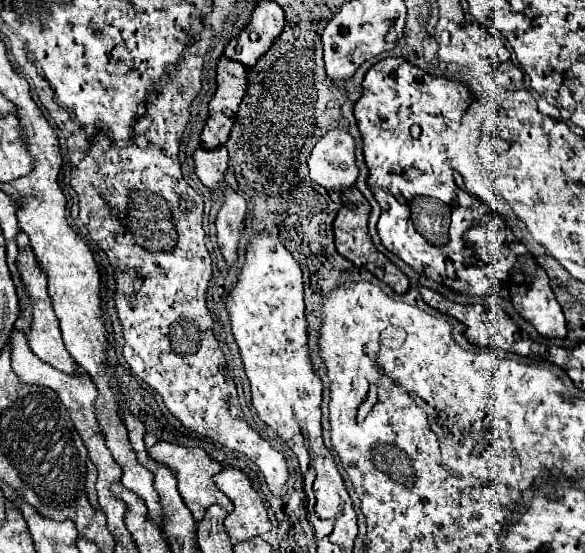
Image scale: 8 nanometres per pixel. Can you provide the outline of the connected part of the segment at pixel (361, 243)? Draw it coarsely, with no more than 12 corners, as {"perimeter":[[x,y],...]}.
{"perimeter":[[356,189],[342,191],[334,219],[336,249],[366,267],[396,293],[408,277],[368,235],[370,203]]}

